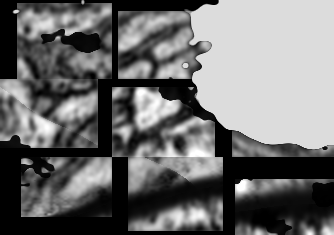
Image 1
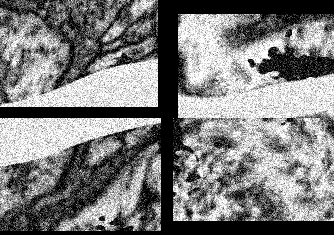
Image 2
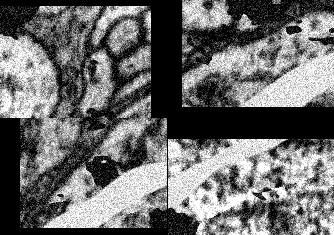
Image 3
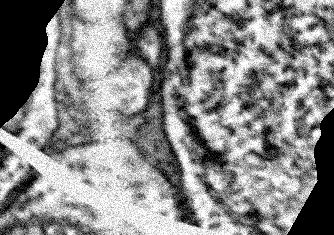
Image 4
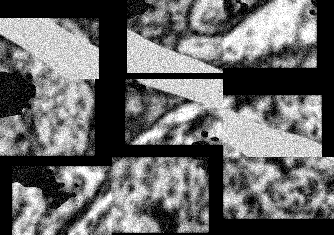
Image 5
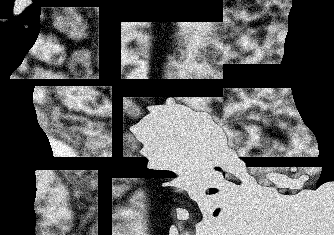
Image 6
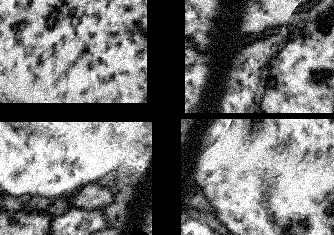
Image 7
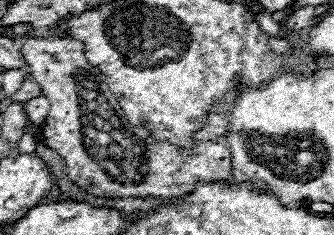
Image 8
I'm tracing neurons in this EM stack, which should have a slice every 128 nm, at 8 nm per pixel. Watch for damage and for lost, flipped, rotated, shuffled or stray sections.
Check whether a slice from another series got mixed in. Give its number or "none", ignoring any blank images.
8

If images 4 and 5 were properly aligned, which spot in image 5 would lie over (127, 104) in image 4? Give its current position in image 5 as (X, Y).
(145, 96)

